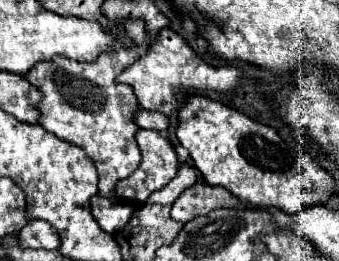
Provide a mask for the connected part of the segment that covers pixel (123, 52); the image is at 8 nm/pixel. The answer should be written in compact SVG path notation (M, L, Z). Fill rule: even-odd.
M128 21L126 37L132 37L136 41L134 47L126 49L124 45L118 45L116 49L102 53L94 63L54 57L52 61L38 63L26 73L28 81L42 91L40 125L46 131L54 133L58 139L74 143L76 147L82 147L86 155L90 155L98 169L100 195L114 203L122 203L122 197L116 193L116 183L130 177L142 159L138 143L134 139L140 129L134 123L134 115L140 111L138 99L130 85L118 83L118 75L122 69L134 63L134 59L146 53L144 35L146 33L142 21Z

